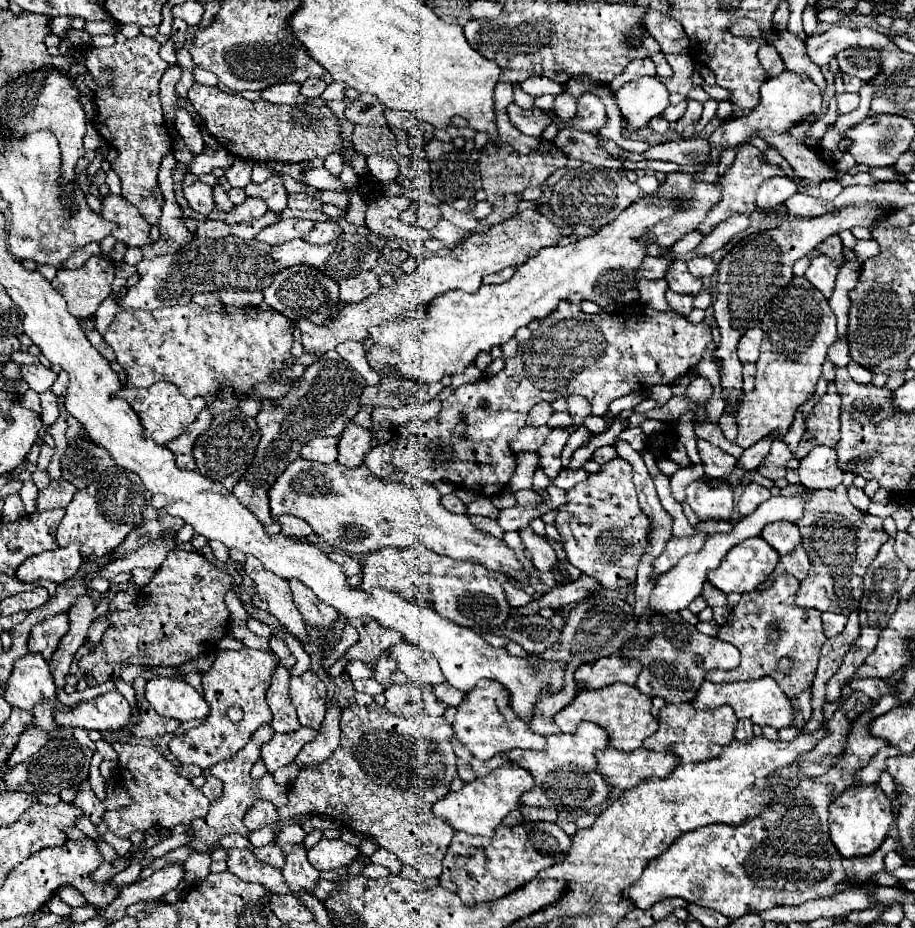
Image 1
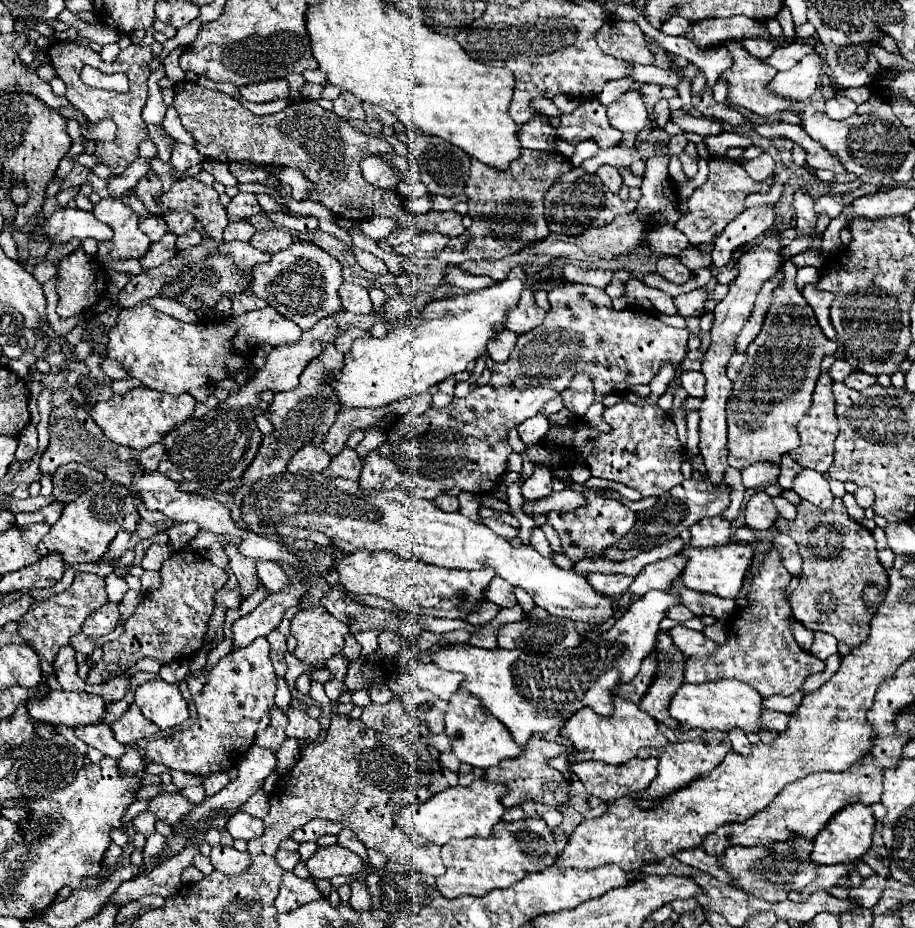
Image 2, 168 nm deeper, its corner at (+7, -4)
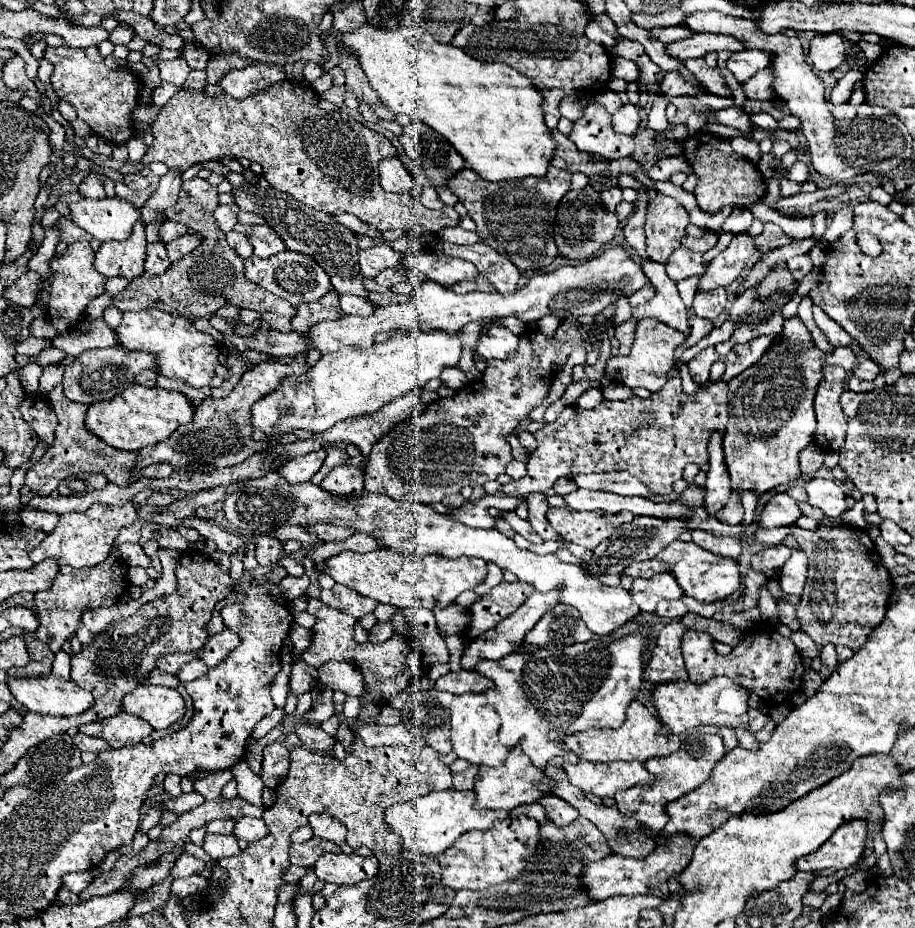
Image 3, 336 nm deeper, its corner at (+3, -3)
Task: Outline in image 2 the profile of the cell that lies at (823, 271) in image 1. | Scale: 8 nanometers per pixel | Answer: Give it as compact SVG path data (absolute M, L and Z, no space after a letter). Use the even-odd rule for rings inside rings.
M812 282L812 284L806 284L804 290L802 290L804 298L808 300L808 304L814 308L816 312L816 318L820 322L820 328L822 332L830 338L830 340L836 340L836 330L832 328L832 322L830 322L830 312L828 308L832 306L832 294L830 292L824 292L818 288L818 282Z

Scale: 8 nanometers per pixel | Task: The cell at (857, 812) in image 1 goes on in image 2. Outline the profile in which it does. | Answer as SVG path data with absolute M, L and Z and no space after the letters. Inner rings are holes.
M852 804L852 808L844 808L844 812L840 812L836 820L828 820L828 828L824 828L820 836L816 836L816 844L810 854L810 860L818 864L840 864L840 862L852 862L862 858L872 846L874 824L876 824L876 818L870 806Z

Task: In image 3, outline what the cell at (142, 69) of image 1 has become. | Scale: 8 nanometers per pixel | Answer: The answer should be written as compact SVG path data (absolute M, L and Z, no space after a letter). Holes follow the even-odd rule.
M46 47L44 59L54 65L52 73L52 89L60 101L70 103L78 117L108 143L124 145L132 135L132 119L130 113L138 105L138 81L128 69L108 69L104 59L98 53L98 47L72 49L72 47Z

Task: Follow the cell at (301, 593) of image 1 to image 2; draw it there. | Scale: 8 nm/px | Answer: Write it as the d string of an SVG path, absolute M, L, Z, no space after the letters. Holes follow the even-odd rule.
M256 562L256 568L258 568L260 580L270 592L282 592L290 584L290 578L286 576L286 572L274 562Z

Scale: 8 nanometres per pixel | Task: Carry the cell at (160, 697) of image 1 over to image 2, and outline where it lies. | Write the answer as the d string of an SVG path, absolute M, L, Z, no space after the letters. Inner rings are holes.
M164 680L144 682L138 686L134 700L142 714L160 728L178 726L188 720L188 704L176 684Z

